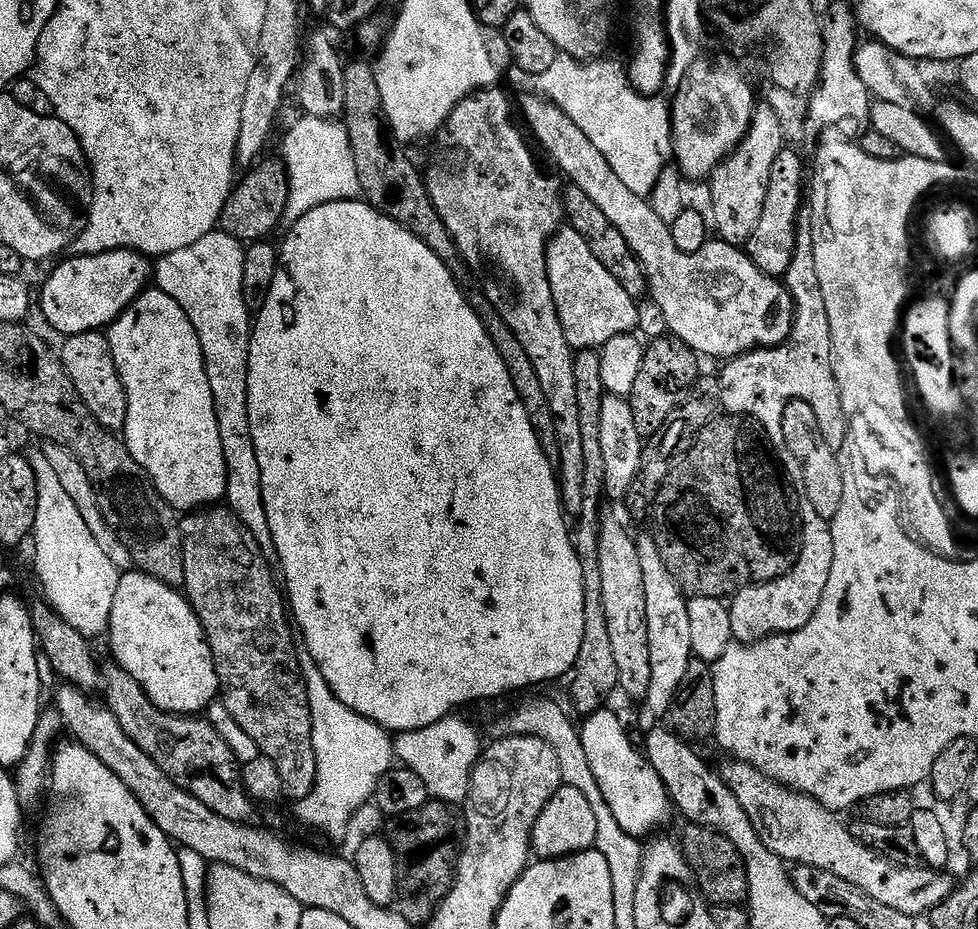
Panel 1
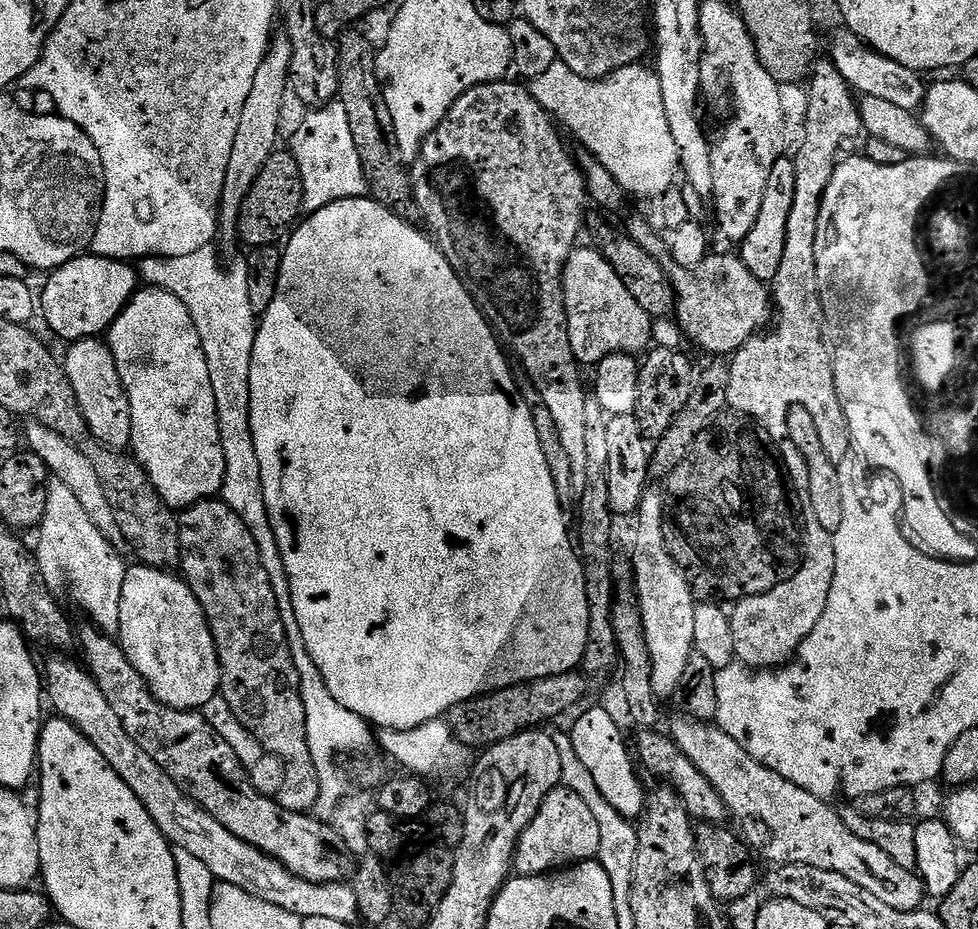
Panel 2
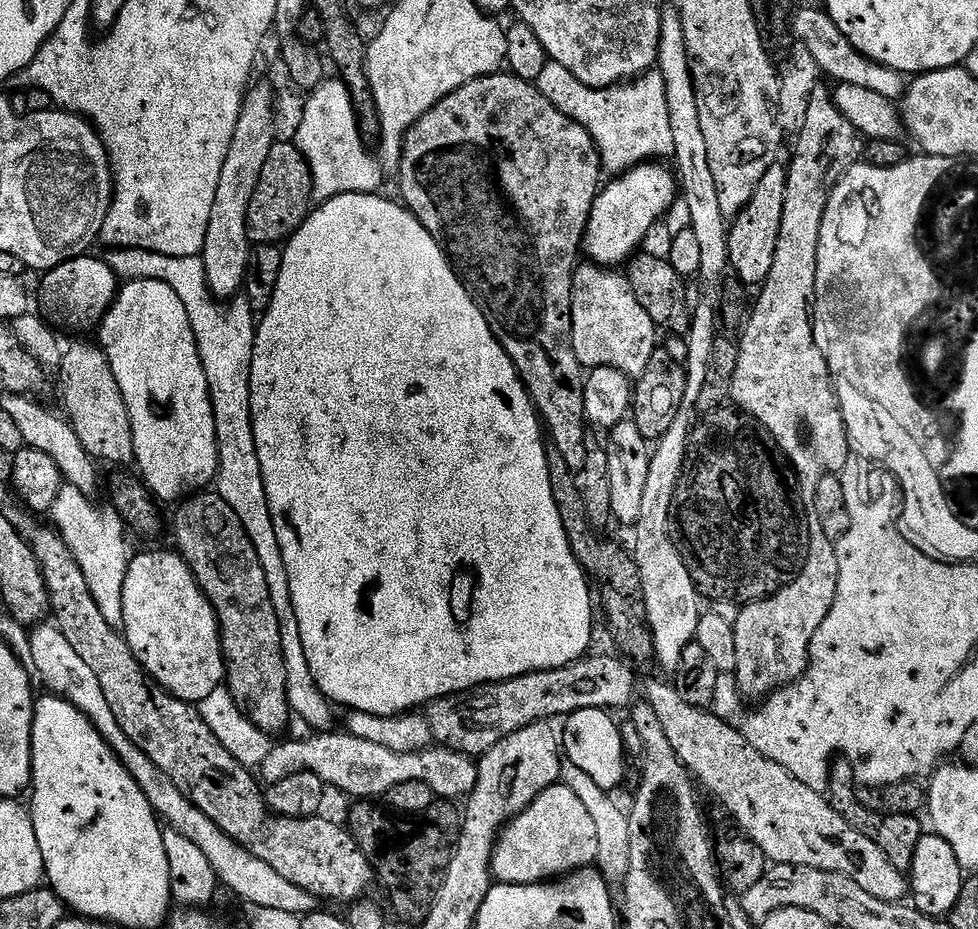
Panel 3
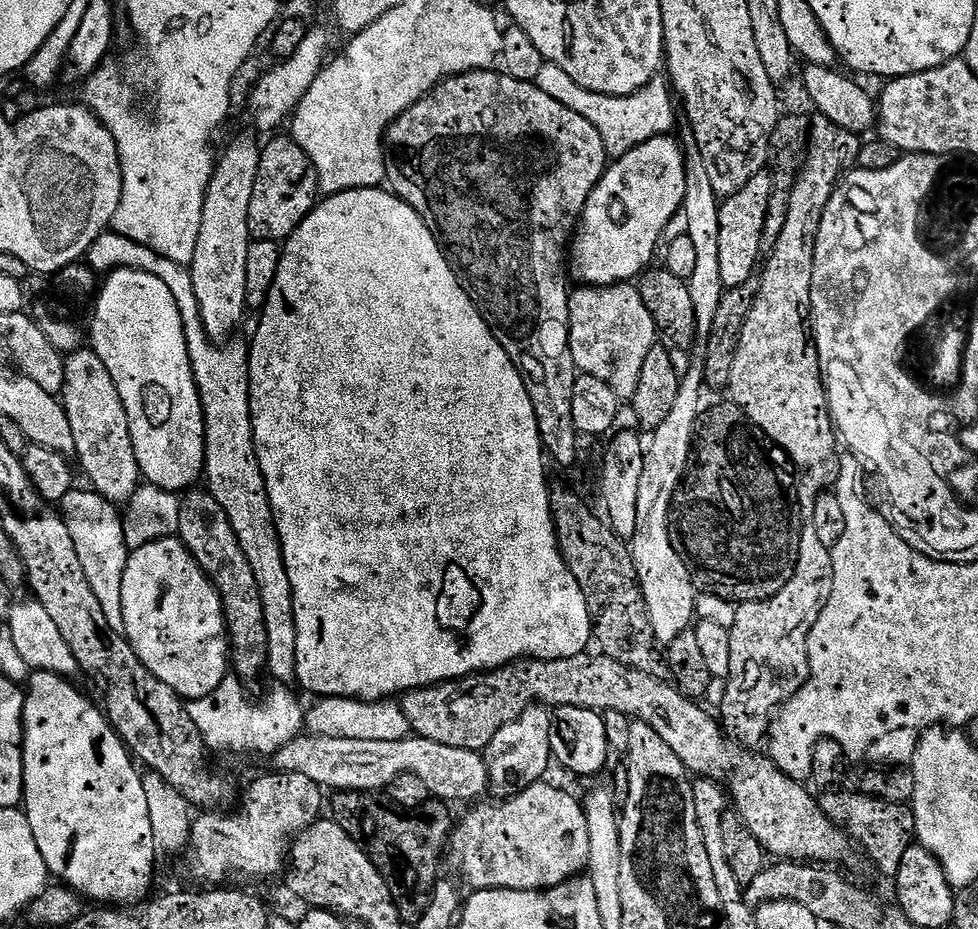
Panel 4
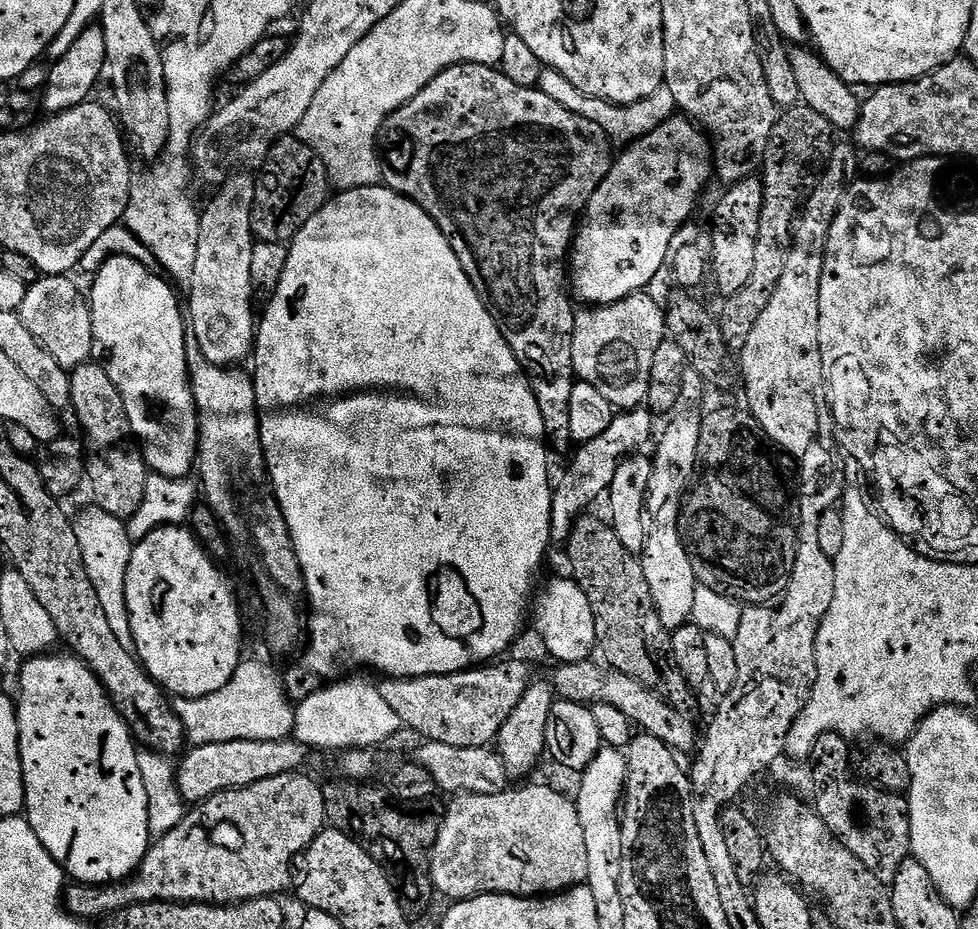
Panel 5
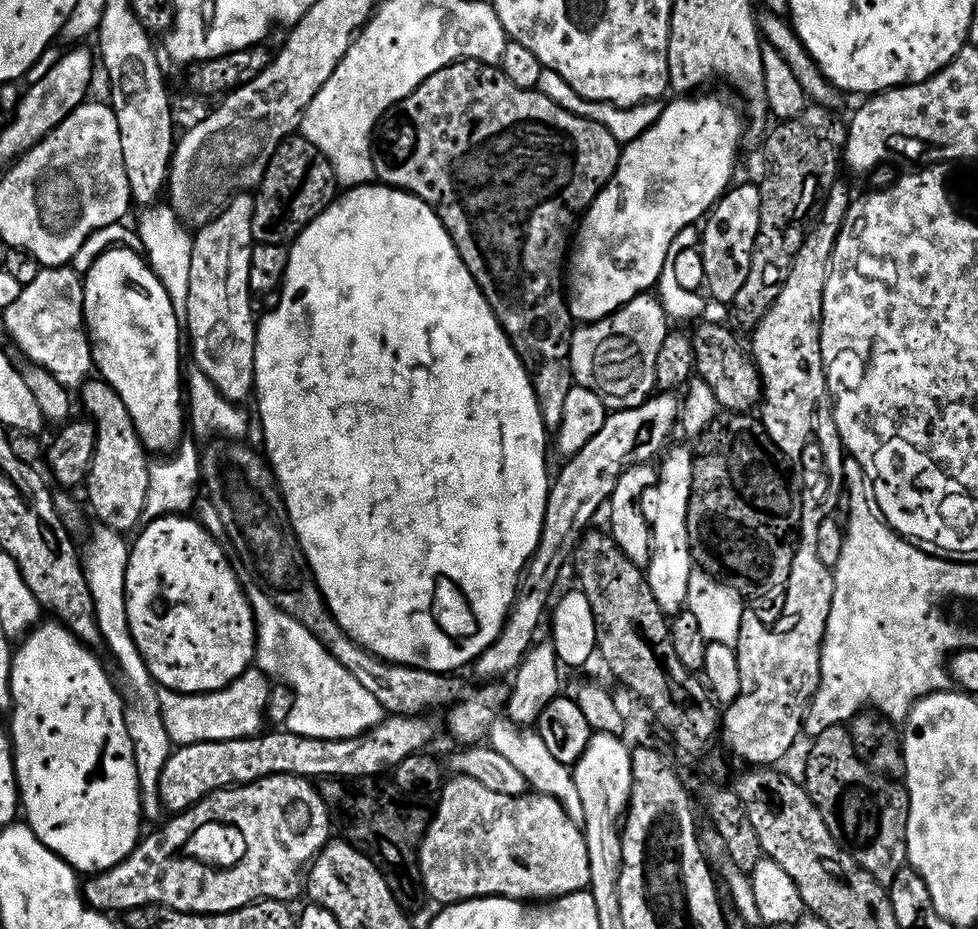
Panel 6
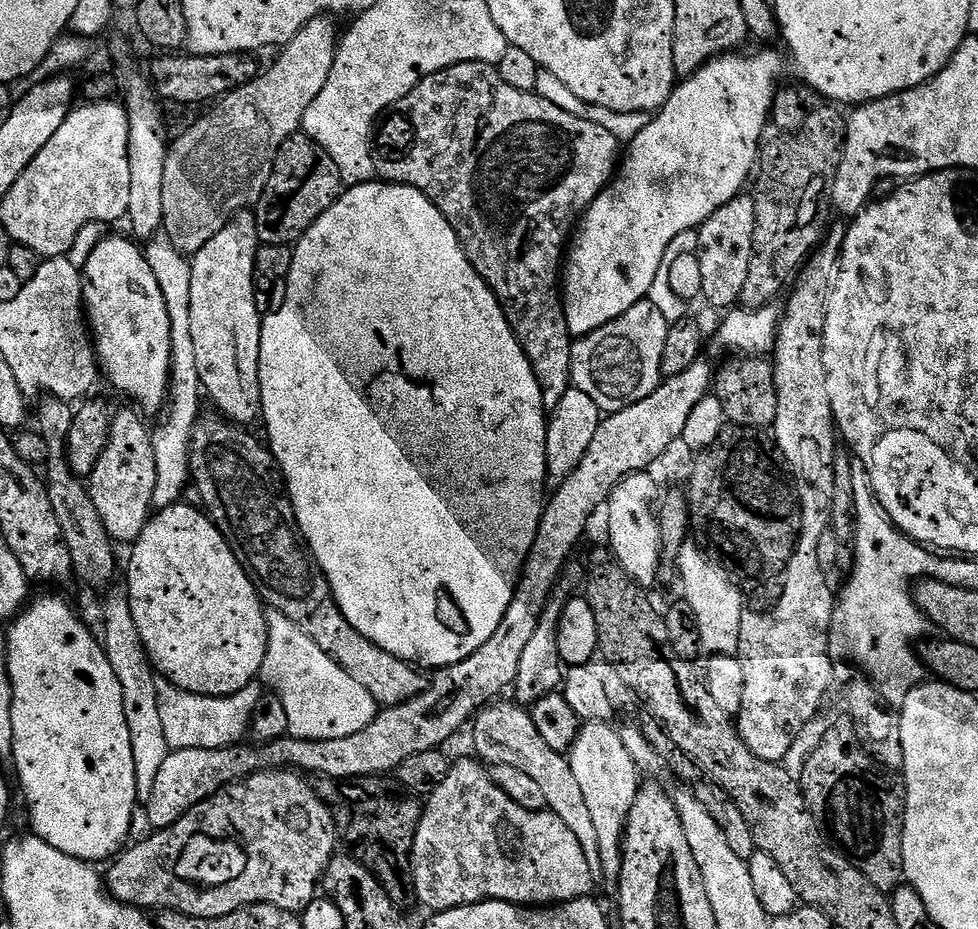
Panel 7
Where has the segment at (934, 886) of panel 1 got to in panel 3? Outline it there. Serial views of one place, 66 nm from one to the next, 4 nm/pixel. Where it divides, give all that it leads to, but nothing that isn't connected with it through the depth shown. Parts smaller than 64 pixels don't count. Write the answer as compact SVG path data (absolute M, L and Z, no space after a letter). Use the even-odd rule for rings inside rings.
M652 680L648 684L646 703L652 707L654 714L662 722L662 730L666 730L666 738L670 746L674 746L674 754L683 762L685 768L712 796L717 796L724 803L724 808L736 819L741 833L746 834L760 847L762 854L774 864L790 866L814 866L814 870L830 870L838 874L846 874L846 878L854 878L866 894L874 894L874 898L882 898L895 904L909 895L910 889L905 873L868 836L867 831L855 828L838 809L832 808L824 792L810 790L803 782L798 782L790 770L778 766L770 758L758 754L754 746L745 738L739 727L729 721L721 720L715 711L695 708L690 702L682 699L682 694L671 683L663 684L660 680Z

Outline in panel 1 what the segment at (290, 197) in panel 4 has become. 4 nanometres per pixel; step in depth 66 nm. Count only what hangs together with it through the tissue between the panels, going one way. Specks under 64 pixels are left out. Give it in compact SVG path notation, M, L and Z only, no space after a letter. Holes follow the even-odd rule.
M264 158L251 170L243 173L242 179L233 187L232 197L226 202L220 215L219 227L241 242L264 242L276 227L284 224L286 202L290 198L288 167L283 159ZM253 171L253 172L252 172ZM244 180L244 181L243 181Z

